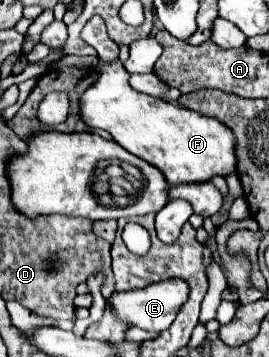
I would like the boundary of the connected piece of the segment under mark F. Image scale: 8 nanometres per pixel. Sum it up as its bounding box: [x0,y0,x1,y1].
[81,62,235,186]

